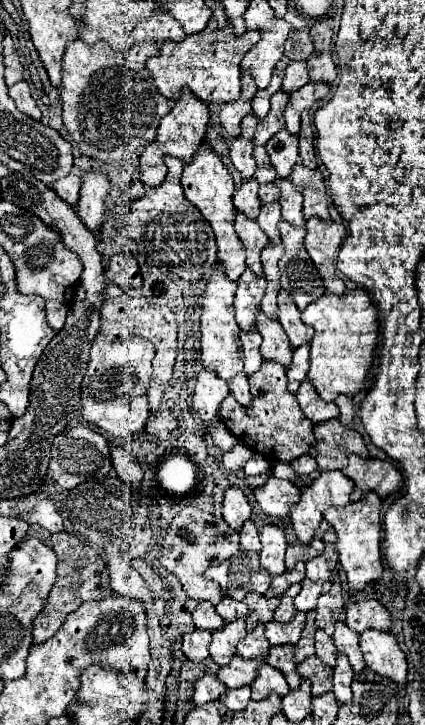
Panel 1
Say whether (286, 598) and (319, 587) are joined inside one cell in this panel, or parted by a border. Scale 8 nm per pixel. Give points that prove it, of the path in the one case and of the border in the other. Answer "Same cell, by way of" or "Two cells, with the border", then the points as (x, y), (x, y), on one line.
Two cells, with the border (297, 610), (293, 600), (294, 597), (296, 597), (296, 595), (300, 592), (300, 584)

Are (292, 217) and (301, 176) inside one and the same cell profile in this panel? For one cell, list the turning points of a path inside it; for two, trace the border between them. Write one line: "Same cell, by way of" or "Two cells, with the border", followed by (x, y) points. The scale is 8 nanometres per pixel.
Two cells, with the border (289, 178), (292, 180), (294, 187), (303, 195), (302, 211), (306, 220)

